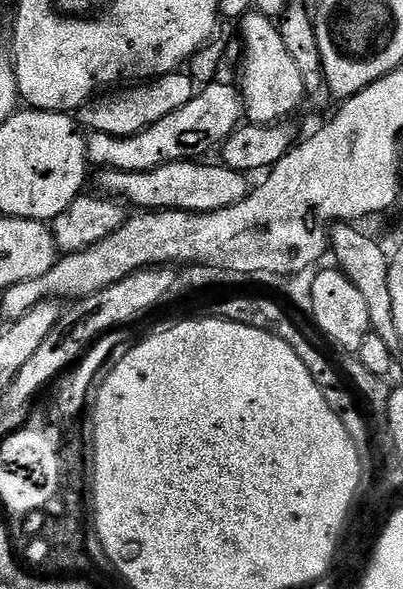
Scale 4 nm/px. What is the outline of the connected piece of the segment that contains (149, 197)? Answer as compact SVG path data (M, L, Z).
M197 159L176 161L146 173L124 173L105 169L97 177L98 190L124 199L130 206L141 205L145 211L184 211L187 213L214 213L221 208L240 203L251 190L250 178L246 174L228 169L224 163L200 165Z

